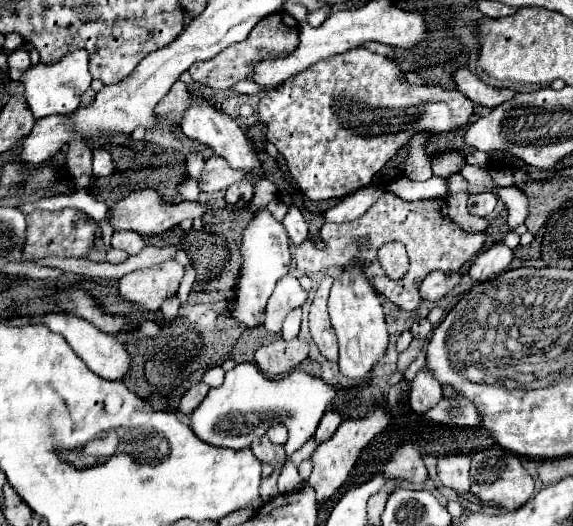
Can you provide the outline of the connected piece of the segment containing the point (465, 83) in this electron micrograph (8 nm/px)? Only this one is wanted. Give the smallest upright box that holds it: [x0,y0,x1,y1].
[453,68,517,108]

